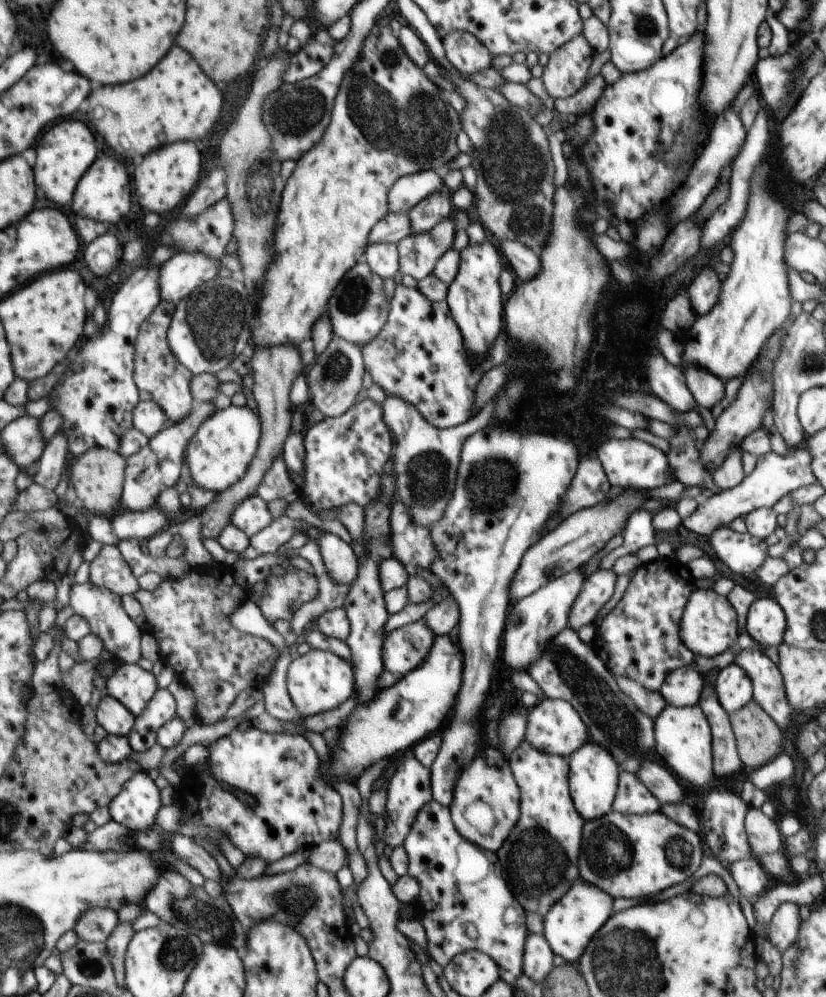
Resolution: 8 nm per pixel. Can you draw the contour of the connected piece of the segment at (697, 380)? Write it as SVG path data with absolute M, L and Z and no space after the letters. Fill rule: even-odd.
M695 365L683 366L682 370L687 387L691 394L694 395L698 406L710 411L713 406L722 402L725 385L723 380L720 380L706 369Z

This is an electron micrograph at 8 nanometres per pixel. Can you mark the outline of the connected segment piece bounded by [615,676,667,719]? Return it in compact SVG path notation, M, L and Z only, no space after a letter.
M617 676L615 679L621 691L626 693L636 703L641 713L647 714L653 719L655 719L667 705L666 699L659 690L648 690L638 681L632 680L630 677Z

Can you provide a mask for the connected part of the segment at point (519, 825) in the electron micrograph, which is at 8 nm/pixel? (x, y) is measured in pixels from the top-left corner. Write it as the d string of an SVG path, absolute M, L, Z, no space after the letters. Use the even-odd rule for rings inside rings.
M524 740L508 756L515 781L520 789L520 818L512 830L508 842L497 850L501 873L509 886L512 896L522 905L526 913L538 913L543 918L579 878L578 854L585 820L574 806L569 789L569 760L543 752L538 752Z

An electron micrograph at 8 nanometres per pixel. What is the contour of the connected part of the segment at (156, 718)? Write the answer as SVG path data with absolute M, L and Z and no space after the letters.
M159 689L142 714L135 718L127 736L128 747L134 752L146 752L157 743L157 732L177 716L177 702L172 693Z

